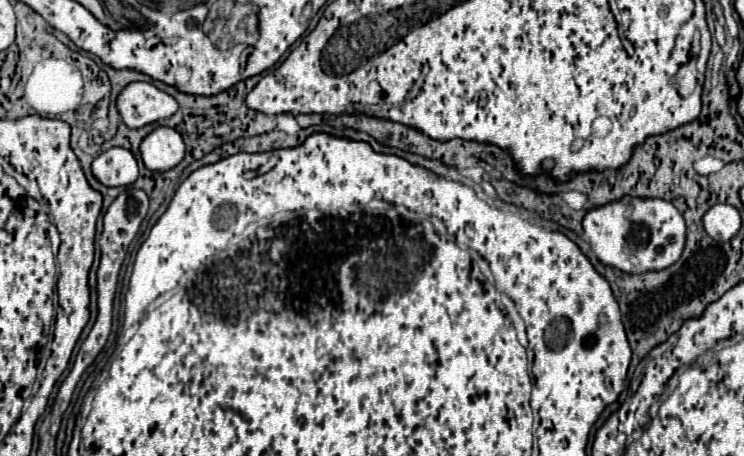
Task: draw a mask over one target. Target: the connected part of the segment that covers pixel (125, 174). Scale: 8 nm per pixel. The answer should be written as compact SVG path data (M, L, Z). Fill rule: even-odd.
M110 148L92 162L92 174L104 186L130 186L138 178L138 164L130 150Z

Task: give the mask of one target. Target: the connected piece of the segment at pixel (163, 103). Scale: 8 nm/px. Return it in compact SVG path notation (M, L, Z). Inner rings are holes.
M132 82L118 96L118 112L128 128L142 128L158 120L170 118L178 110L178 102L148 82Z

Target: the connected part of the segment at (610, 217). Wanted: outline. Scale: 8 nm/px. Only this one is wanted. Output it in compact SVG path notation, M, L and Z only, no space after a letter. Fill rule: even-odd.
M622 198L602 208L594 208L584 216L584 234L596 258L604 266L612 266L626 274L644 274L670 268L684 250L686 222L672 202L650 198Z

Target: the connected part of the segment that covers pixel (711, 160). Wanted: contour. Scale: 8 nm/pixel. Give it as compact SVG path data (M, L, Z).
M705 156L694 162L693 167L700 175L709 175L710 173L719 171L725 163L722 160L712 156Z

